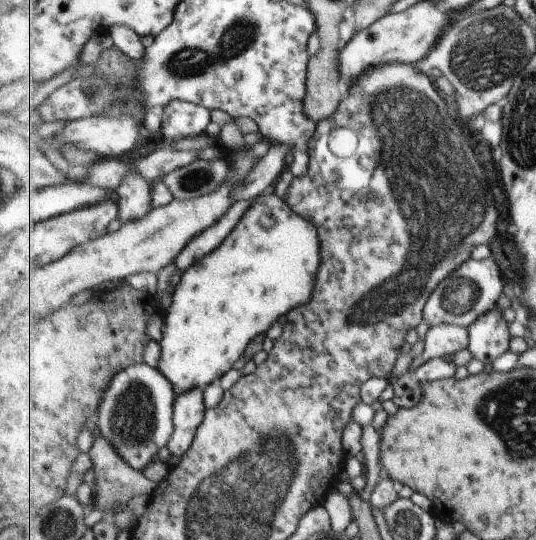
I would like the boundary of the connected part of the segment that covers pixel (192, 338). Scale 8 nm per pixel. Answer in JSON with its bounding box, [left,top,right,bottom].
[156,188,321,394]

